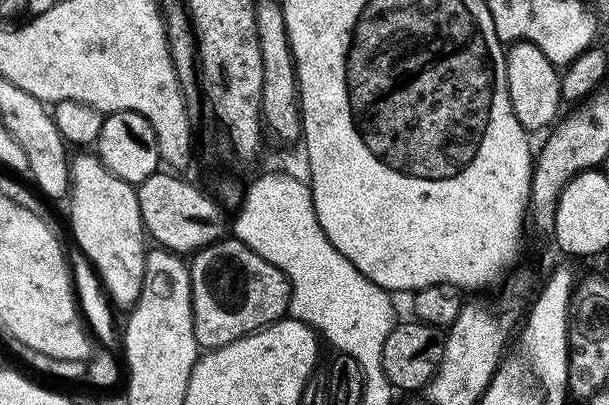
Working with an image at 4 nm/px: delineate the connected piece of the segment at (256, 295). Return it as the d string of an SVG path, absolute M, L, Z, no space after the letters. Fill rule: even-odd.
M221 239L205 249L195 250L192 259L194 335L201 350L234 343L247 333L254 333L273 321L281 320L289 312L292 287L288 276L240 241Z

